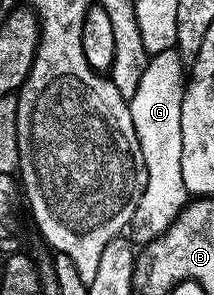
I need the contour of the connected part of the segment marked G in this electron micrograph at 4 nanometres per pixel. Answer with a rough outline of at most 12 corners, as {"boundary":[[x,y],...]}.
{"boundary":[[149,57],[128,103],[146,168],[130,223],[136,244],[186,205],[186,63]]}

